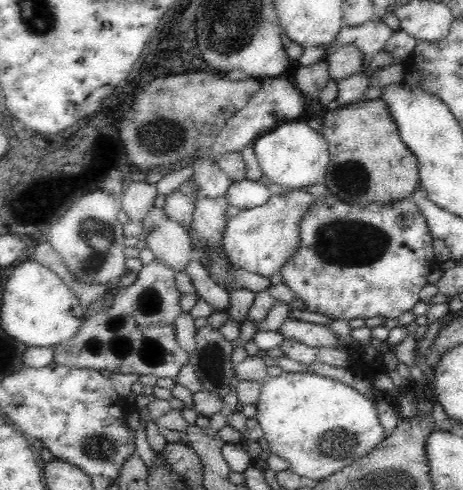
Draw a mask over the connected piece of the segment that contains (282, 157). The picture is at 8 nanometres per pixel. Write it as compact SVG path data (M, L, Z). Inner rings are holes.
M284 120L274 128L260 133L251 144L254 147L254 153L264 178L268 178L284 188L302 188L302 186L316 184L327 173L327 166L330 161L329 145L324 135L314 130L307 121Z

